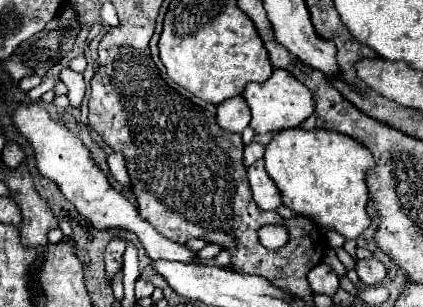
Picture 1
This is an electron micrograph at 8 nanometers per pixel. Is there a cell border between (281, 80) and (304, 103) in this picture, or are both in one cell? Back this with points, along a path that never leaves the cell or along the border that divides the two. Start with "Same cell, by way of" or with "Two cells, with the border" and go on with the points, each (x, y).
Same cell, by way of (283, 95)

